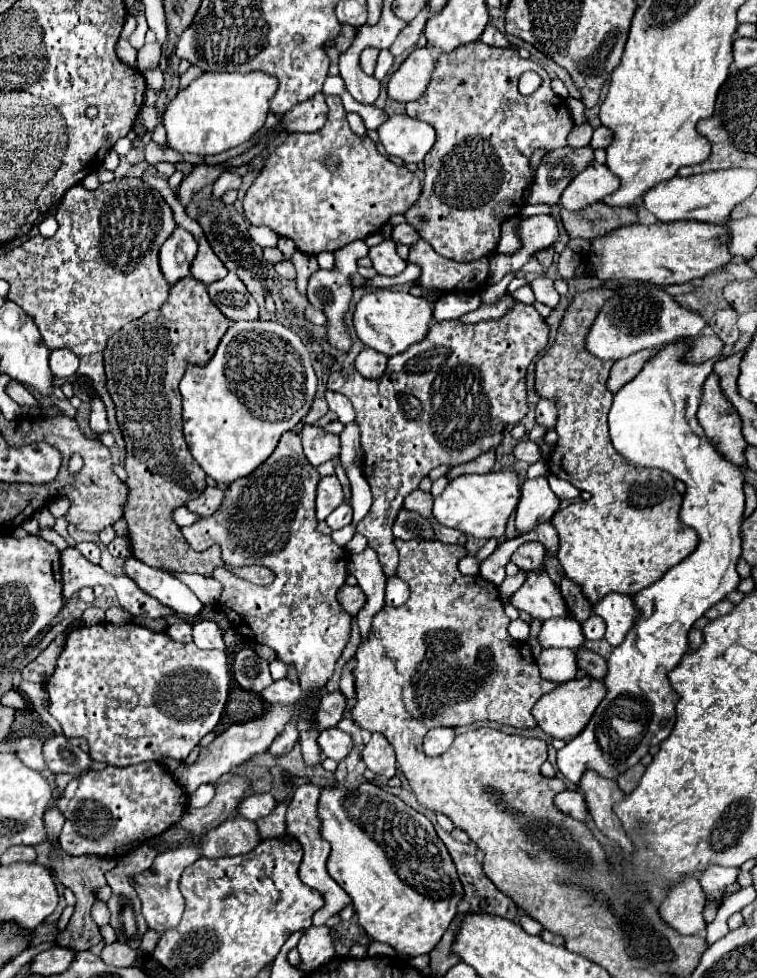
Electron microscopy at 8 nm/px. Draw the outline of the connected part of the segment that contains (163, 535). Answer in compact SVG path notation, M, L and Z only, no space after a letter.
M186 277L182 279L182 283L170 287L170 295L160 309L148 311L146 315L130 321L126 327L122 327L122 331L118 331L118 335L110 337L110 343L104 349L106 389L114 401L116 419L126 443L124 469L128 473L128 479L124 483L128 487L128 497L122 517L128 525L130 551L138 561L156 569L212 577L214 567L222 563L218 549L208 549L204 553L194 551L182 537L182 531L174 523L172 513L178 507L184 507L190 499L202 495L202 491L206 489L206 473L190 455L190 449L182 435L182 397L178 391L178 383L186 373L188 363L198 363L204 367L214 357L228 327L230 321L210 301L206 285L198 283L192 277Z

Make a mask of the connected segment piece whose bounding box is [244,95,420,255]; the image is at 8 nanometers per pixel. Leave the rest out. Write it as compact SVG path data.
M326 95L326 105L330 109L326 125L316 133L288 135L284 143L280 143L264 159L260 175L254 179L244 197L244 215L252 225L270 227L280 237L292 239L296 247L308 255L336 251L356 239L366 239L368 235L380 231L390 215L404 213L420 197L420 183L414 173L380 155L372 139L352 133L338 97Z

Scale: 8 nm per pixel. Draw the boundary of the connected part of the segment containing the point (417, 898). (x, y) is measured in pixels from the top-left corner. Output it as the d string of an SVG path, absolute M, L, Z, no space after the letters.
M362 783L356 791L326 787L320 795L320 819L322 837L332 845L328 873L352 897L356 919L366 935L372 941L394 947L400 955L415 957L430 953L456 917L458 903L464 895L454 861L436 835L434 825L404 801L372 783Z

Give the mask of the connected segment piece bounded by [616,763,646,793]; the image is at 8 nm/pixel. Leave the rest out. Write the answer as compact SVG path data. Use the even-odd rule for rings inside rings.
M638 763L638 765L634 765L634 767L630 767L630 771L626 771L624 775L620 775L618 777L618 787L622 787L622 791L624 793L632 793L636 787L638 787L638 783L640 783L640 779L642 779L642 773L646 771L646 767L642 765L642 763Z

